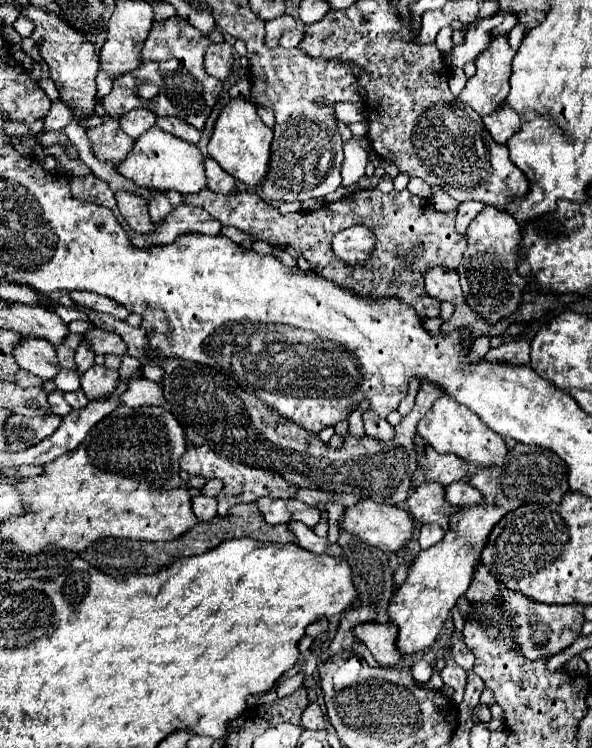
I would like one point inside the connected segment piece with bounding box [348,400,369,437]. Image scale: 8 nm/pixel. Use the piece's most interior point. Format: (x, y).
(356, 425)

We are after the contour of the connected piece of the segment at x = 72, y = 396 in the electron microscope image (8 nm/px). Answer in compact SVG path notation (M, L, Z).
M81 388L75 390L75 392L67 392L67 394L65 394L65 400L67 400L67 404L71 404L71 408L85 408L87 402L89 402Z

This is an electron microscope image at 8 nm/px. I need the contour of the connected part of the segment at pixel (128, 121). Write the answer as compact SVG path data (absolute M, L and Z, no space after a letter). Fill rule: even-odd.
M137 108L137 110L127 112L127 114L119 120L119 124L121 124L121 128L123 128L129 136L139 138L143 132L147 132L151 126L155 126L155 120L157 120L157 116L155 116L153 112L149 112L147 108Z

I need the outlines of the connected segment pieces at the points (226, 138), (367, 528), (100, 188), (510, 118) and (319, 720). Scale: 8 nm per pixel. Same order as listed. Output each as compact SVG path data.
M233 98L225 104L225 108L221 110L215 126L213 126L213 134L209 140L209 156L231 176L235 176L237 180L241 180L247 186L255 186L261 182L261 178L267 172L267 164L269 164L269 146L271 146L271 138L273 138L273 130L267 128L259 116L257 116L257 108L241 98Z
M361 498L357 504L349 506L343 512L343 516L339 520L339 528L347 530L349 534L361 538L363 542L367 542L371 546L381 548L383 552L399 552L413 534L413 520L409 518L409 514L403 508L381 504L371 498Z
M93 174L83 176L83 178L71 178L71 192L73 192L73 196L77 196L81 200L95 202L95 204L101 204L111 210L117 208L113 190L109 188L109 184Z
M503 106L495 114L483 116L483 124L487 126L487 130L493 136L493 140L499 142L499 144L505 144L521 126L519 116L515 112L511 112L511 108L507 108L507 106Z
M313 702L313 704L309 704L309 706L305 708L301 720L303 720L301 724L303 724L305 728L311 728L311 730L315 730L315 728L325 728L323 710L321 710L321 706L319 706L317 702Z

